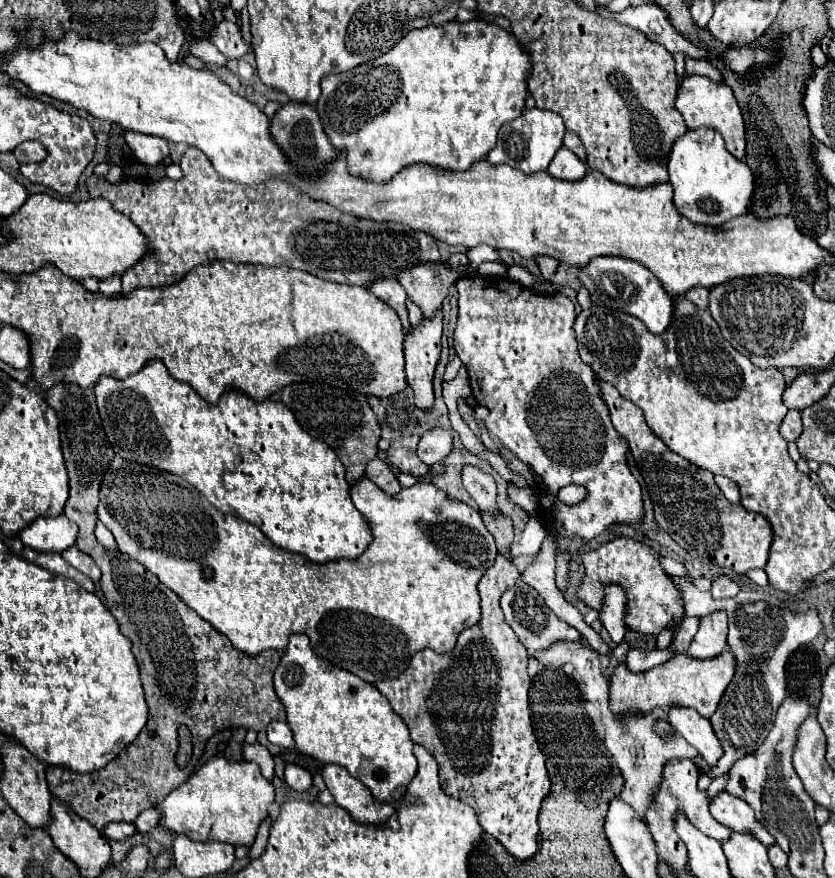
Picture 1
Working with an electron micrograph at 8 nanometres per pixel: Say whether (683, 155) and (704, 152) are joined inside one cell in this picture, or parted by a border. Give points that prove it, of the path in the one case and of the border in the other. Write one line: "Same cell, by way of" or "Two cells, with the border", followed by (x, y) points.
Same cell, by way of (696, 159)

